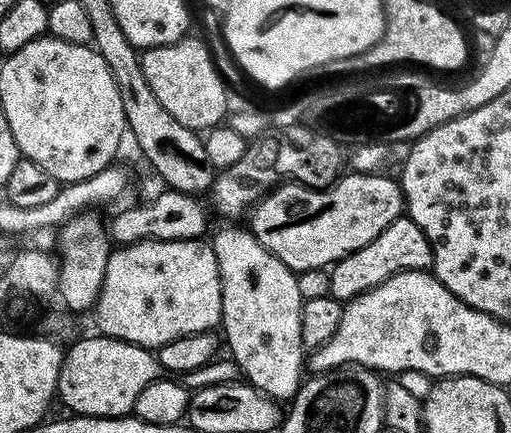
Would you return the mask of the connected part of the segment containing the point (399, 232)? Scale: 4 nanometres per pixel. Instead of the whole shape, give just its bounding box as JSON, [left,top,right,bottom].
[328,215,434,302]

